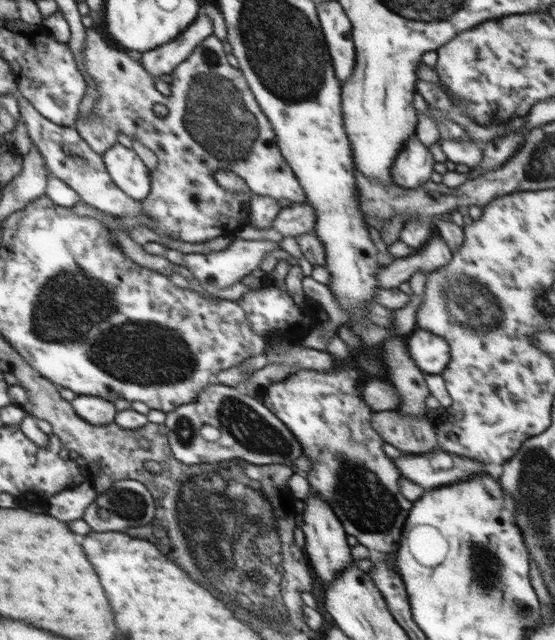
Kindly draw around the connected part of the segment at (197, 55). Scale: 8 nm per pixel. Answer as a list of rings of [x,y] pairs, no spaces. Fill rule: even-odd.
[[[87,28],[86,29],[86,39],[84,45],[84,50],[82,50],[82,62],[84,62],[84,69],[86,69],[86,74],[92,78],[94,86],[96,86],[97,98],[94,104],[94,109],[92,109],[92,115],[90,117],[77,117],[77,125],[74,127],[80,134],[80,137],[86,141],[86,143],[97,153],[102,155],[107,149],[110,149],[113,145],[119,143],[121,135],[128,136],[131,140],[137,139],[150,148],[154,152],[154,157],[158,158],[157,168],[151,172],[151,189],[150,194],[143,199],[141,203],[141,208],[143,213],[151,219],[153,227],[159,229],[159,231],[165,231],[169,237],[173,239],[178,239],[180,241],[186,241],[186,243],[204,243],[204,241],[210,241],[210,239],[216,239],[216,237],[222,236],[232,236],[239,229],[242,229],[249,221],[249,208],[248,205],[254,195],[262,195],[266,197],[272,197],[276,200],[279,199],[289,199],[294,203],[306,202],[306,193],[302,191],[298,179],[296,179],[296,174],[294,170],[290,167],[290,164],[286,161],[286,158],[282,155],[280,148],[277,144],[277,137],[274,133],[270,121],[266,119],[266,115],[262,113],[259,103],[256,101],[255,95],[250,91],[244,75],[239,71],[239,69],[229,65],[226,53],[223,49],[222,41],[214,35],[207,37],[200,43],[194,50],[190,53],[190,56],[186,61],[180,63],[172,71],[172,82],[170,83],[171,93],[170,96],[164,96],[160,91],[156,90],[156,81],[144,72],[144,67],[140,60],[134,61],[130,57],[129,53],[122,49],[112,49],[108,43],[102,38],[102,35],[96,30]],[[218,169],[226,169],[236,173],[249,187],[249,193],[242,193],[240,195],[229,193],[225,191],[218,185],[214,179],[214,174]]]

